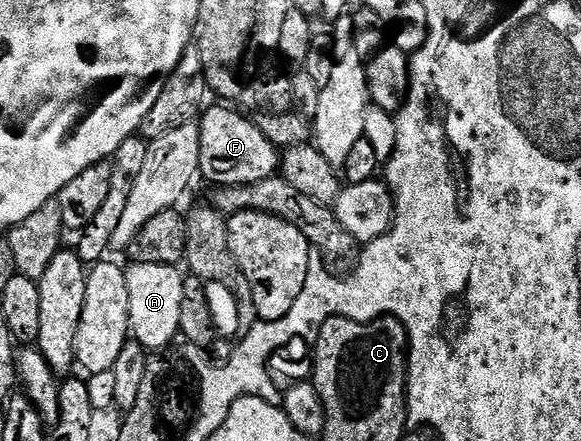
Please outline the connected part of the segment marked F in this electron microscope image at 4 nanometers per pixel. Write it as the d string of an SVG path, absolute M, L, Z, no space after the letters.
M208 106L197 120L201 137L199 175L215 187L249 185L272 178L281 167L280 148L267 140L254 118L246 119L241 112L231 108L234 106L219 106L223 107Z

